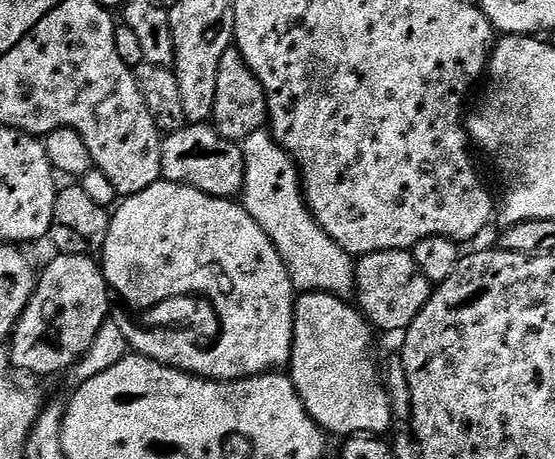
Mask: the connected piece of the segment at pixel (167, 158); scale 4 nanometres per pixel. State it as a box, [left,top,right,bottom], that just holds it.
[162,123,244,199]

